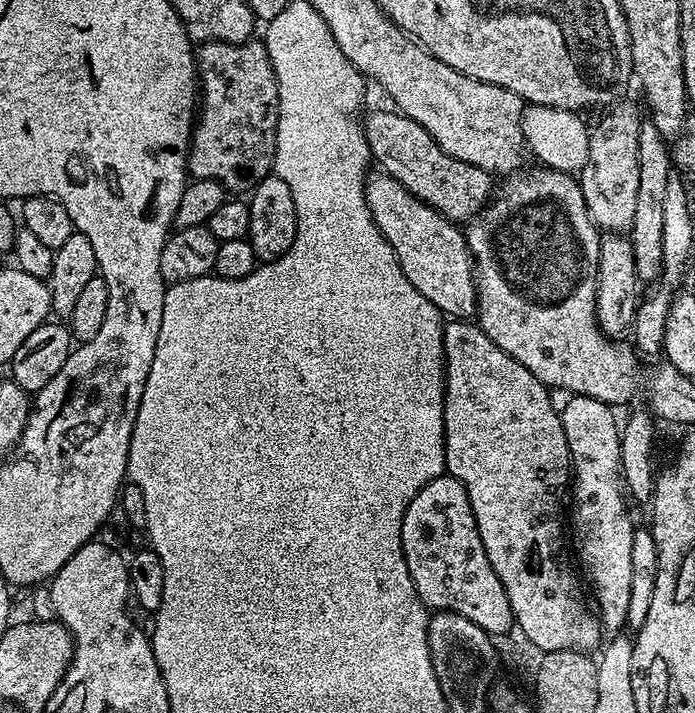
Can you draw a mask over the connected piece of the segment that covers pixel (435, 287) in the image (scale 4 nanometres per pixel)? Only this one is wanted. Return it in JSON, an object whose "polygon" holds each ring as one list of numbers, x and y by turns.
{"polygon":[[376,170,365,179,364,193,366,206,378,226,378,230,390,242,394,254,398,258,398,266,402,266,402,274,410,278,410,286,429,299,434,308,448,318,468,318,476,310,476,269,472,259,472,251,468,248,468,239,460,232,453,221,448,220,438,210,434,210,426,202,422,202,402,182,383,170]]}

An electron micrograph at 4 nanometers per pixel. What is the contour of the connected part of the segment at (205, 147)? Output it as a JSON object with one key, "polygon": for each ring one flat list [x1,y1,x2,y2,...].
{"polygon":[[256,38,244,44,209,40,199,45,196,70,198,123,188,149,189,177,217,180,232,194,247,193,272,172,276,153,280,99,270,54]]}

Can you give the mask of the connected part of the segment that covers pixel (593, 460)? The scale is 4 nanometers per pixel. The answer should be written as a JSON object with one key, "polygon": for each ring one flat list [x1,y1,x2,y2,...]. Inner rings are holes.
{"polygon":[[569,395,565,400,568,401,564,408,562,404,559,414,568,449,572,451,575,472,575,484,570,492,570,544,571,547,572,544,576,547,575,559,578,564,580,559,580,564,584,567,583,579,587,583,589,580,596,591,594,608,603,631,616,634,630,619,633,577,630,552,634,541,634,522,628,513,629,501,622,487,621,425,616,424,616,416,612,413,615,412,613,405,603,404,598,398]]}

